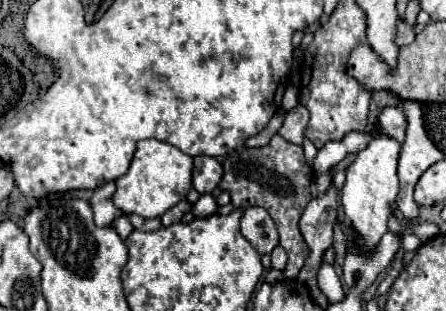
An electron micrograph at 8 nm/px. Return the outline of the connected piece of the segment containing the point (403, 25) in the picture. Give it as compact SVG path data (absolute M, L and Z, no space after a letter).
M398 19L396 21L396 43L398 45L410 45L412 41L414 41L414 27L412 25L408 25L404 19Z

